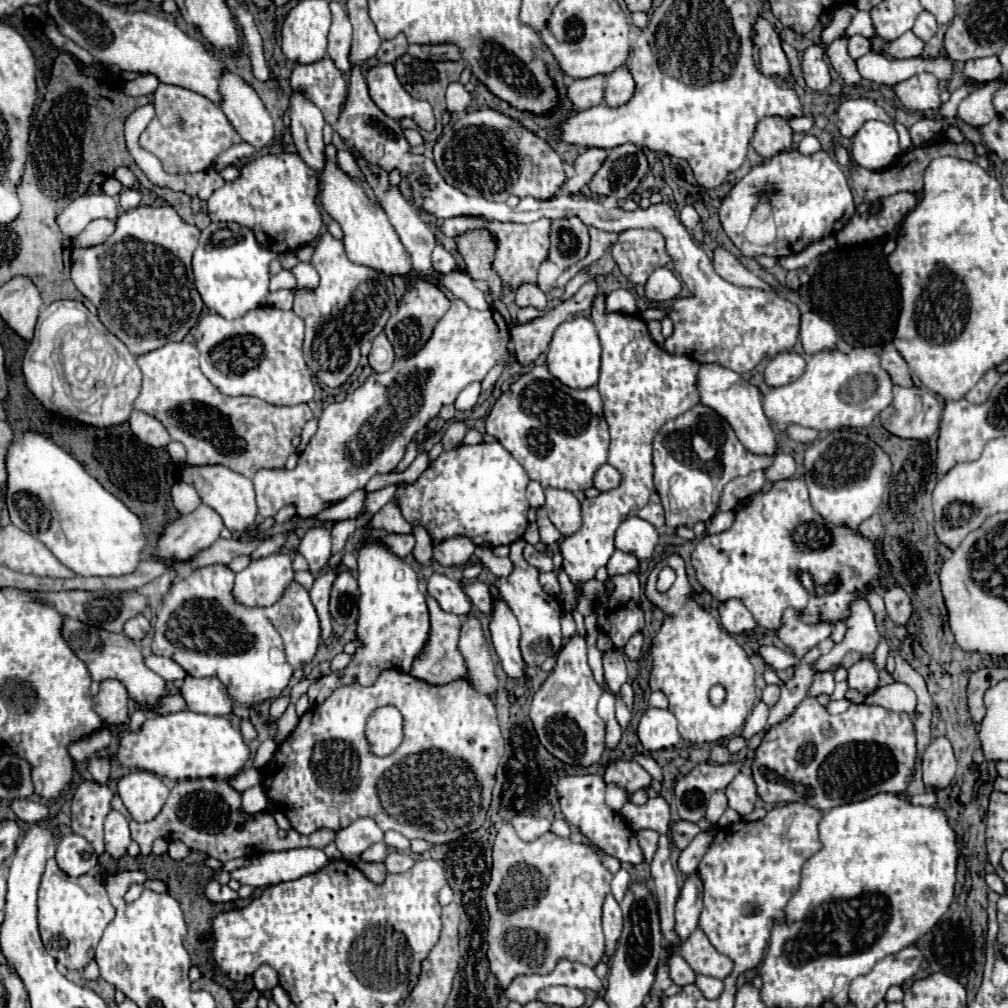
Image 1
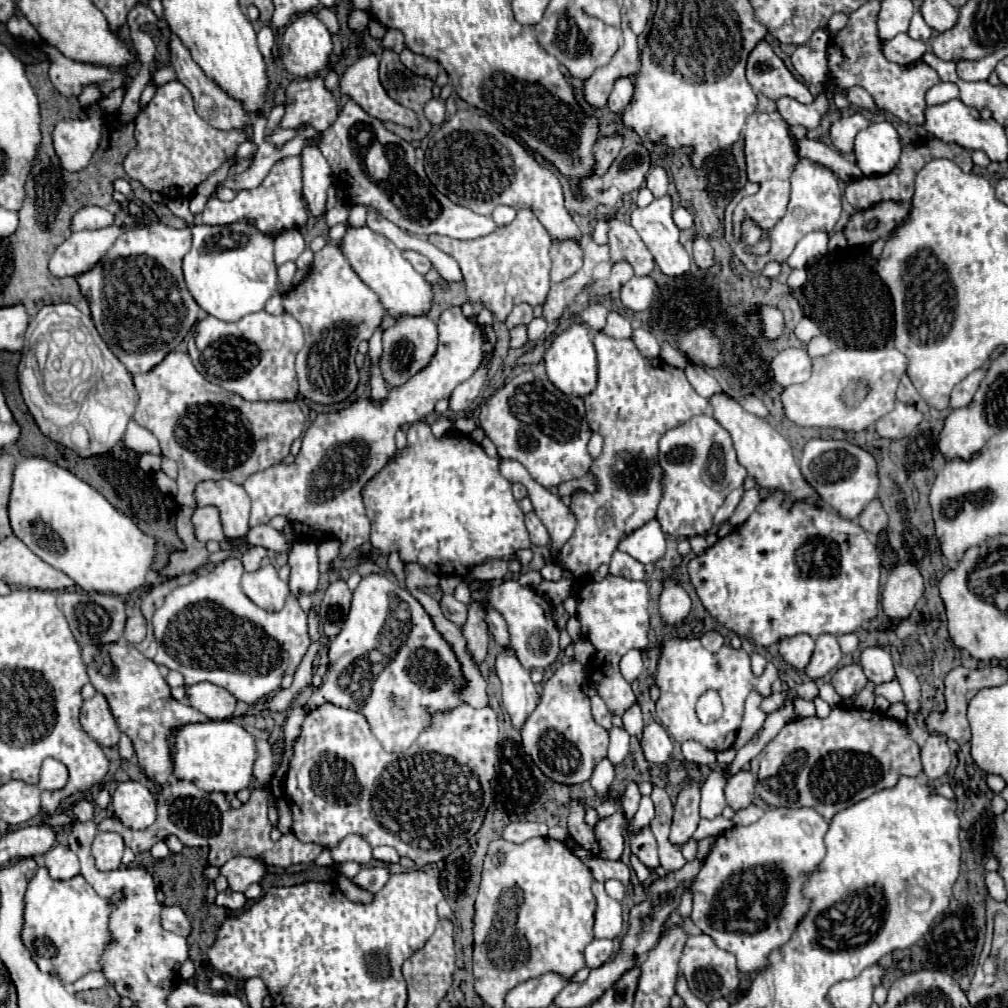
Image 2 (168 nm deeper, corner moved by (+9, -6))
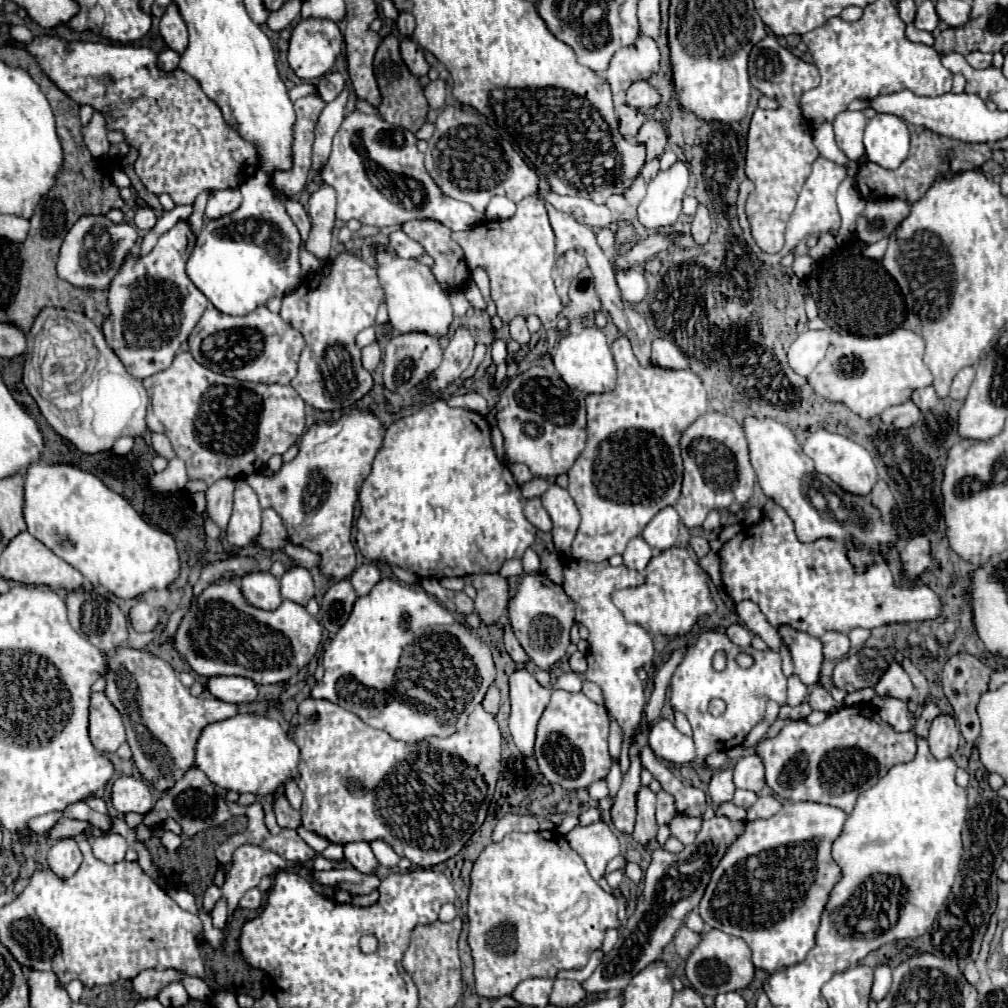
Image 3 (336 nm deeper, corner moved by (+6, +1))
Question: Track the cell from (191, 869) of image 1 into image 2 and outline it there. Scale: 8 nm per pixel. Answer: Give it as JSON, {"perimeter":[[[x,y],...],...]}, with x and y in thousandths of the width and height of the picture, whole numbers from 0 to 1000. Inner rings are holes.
{"perimeter":[[[184,840],[180,846],[170,848],[160,858],[168,858],[168,862],[164,862],[166,866],[162,868],[162,878],[160,878],[160,882],[164,884],[164,890],[166,890],[162,898],[178,898],[184,904],[184,908],[189,912],[189,928],[186,930],[186,934],[188,934],[188,951],[193,955],[193,979],[197,983],[209,985],[207,969],[205,969],[207,955],[205,955],[203,941],[213,934],[213,922],[223,912],[225,904],[221,900],[213,900],[213,898],[205,896],[205,892],[203,892],[203,884],[205,884],[205,876],[207,876],[205,872],[201,872],[201,860],[205,858],[205,842]]]}

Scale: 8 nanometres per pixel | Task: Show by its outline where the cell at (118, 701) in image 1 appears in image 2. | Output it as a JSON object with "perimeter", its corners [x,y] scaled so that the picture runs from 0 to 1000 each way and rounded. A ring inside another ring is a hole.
{"perimeter":[[[100,688],[82,695],[80,719],[100,741],[112,741],[118,737],[120,725],[116,721],[116,715],[108,703],[104,689]]]}

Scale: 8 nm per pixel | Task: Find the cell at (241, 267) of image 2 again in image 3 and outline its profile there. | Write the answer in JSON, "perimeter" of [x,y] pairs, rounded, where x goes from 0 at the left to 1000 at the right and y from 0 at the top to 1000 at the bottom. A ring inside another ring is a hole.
{"perimeter":[[[254,169],[254,173],[250,173],[250,175],[248,175],[248,177],[246,177],[246,179],[240,183],[240,185],[238,185],[238,188],[240,188],[240,194],[242,194],[242,198],[240,198],[238,206],[236,206],[236,208],[232,208],[232,210],[230,210],[230,212],[226,212],[226,214],[220,214],[220,216],[216,216],[216,218],[208,218],[208,220],[206,220],[206,222],[200,226],[200,230],[198,230],[198,232],[196,232],[196,236],[194,236],[194,244],[192,244],[192,248],[190,248],[188,256],[187,256],[187,262],[185,262],[185,272],[187,272],[187,276],[192,280],[192,284],[194,284],[194,286],[196,286],[196,288],[198,288],[198,290],[200,290],[200,292],[202,292],[202,294],[204,294],[204,296],[206,296],[206,298],[208,298],[208,300],[210,300],[210,302],[212,302],[212,304],[218,308],[218,310],[220,310],[220,312],[228,312],[228,313],[242,313],[242,312],[248,312],[248,310],[250,310],[250,308],[254,308],[256,304],[264,302],[268,296],[272,296],[272,294],[278,294],[278,296],[280,296],[282,292],[286,292],[286,290],[292,290],[292,288],[298,284],[300,276],[302,276],[302,270],[300,270],[300,266],[298,266],[298,260],[296,260],[296,250],[298,250],[298,232],[296,232],[296,226],[292,224],[292,220],[290,220],[290,218],[288,218],[288,214],[284,212],[284,208],[282,208],[282,202],[280,202],[280,198],[276,196],[276,190],[274,190],[274,188],[272,188],[272,185],[270,185],[270,179],[268,179],[268,175],[266,175],[262,169]],[[268,226],[276,226],[276,228],[280,230],[280,244],[276,244],[276,246],[278,246],[278,248],[276,248],[278,252],[276,252],[276,250],[272,250],[272,252],[270,252],[270,250],[264,246],[264,236],[266,236],[264,232],[266,232],[266,228],[268,228]]]}

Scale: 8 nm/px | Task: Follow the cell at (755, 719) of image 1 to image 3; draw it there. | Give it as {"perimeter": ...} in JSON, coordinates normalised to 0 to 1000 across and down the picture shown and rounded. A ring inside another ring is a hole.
{"perimeter":[[[790,671],[782,673],[782,700],[792,700],[802,692],[802,681],[792,677]]]}

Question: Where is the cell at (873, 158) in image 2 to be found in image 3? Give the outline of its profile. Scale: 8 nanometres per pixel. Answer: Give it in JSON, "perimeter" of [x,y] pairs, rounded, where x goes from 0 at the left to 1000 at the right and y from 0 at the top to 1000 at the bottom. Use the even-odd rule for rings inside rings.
{"perimeter":[[[869,113],[859,123],[857,143],[861,159],[875,167],[889,169],[901,157],[903,131],[895,117],[885,113]]]}

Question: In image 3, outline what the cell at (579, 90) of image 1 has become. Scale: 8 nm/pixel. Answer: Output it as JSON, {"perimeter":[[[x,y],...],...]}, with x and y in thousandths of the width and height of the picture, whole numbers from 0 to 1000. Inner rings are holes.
{"perimeter":[[[635,34],[629,46],[617,48],[609,54],[605,67],[601,69],[601,79],[607,85],[609,95],[619,93],[625,83],[643,79],[655,69],[655,50],[647,38]]]}

